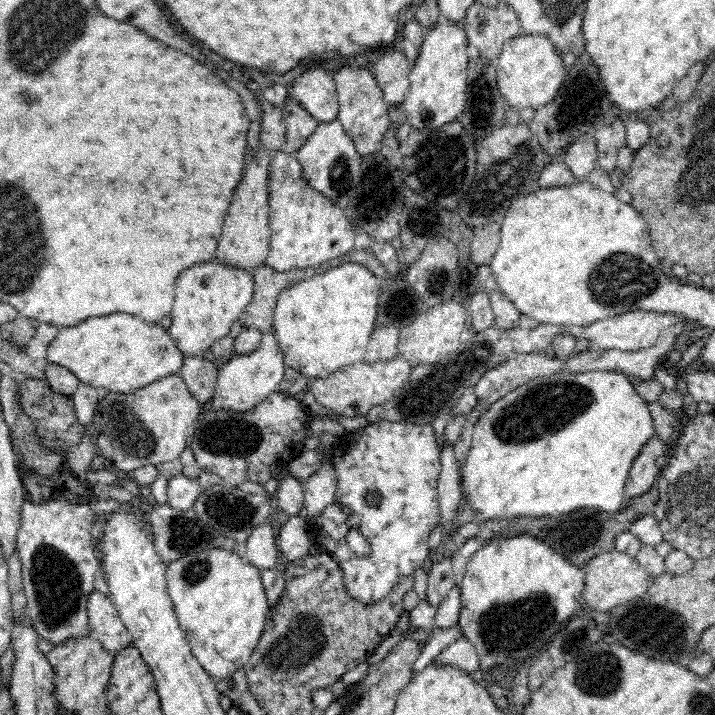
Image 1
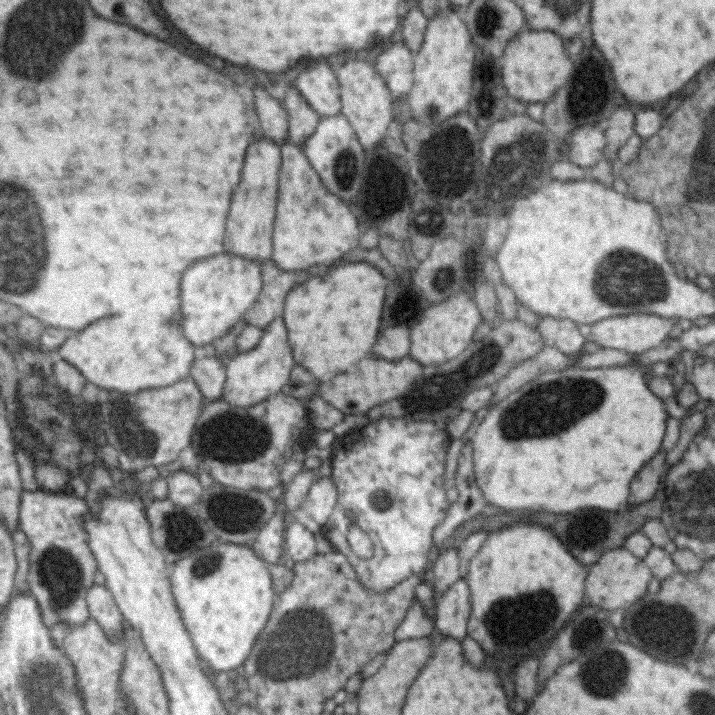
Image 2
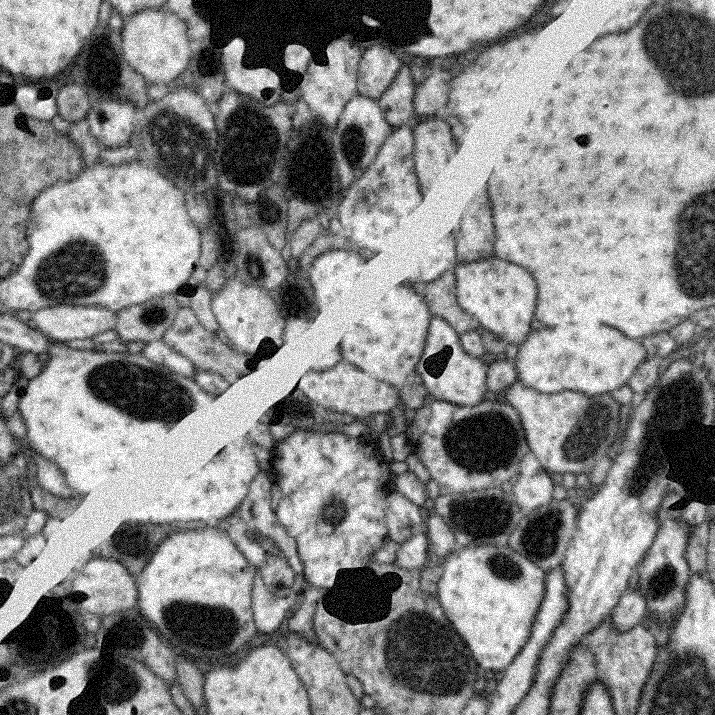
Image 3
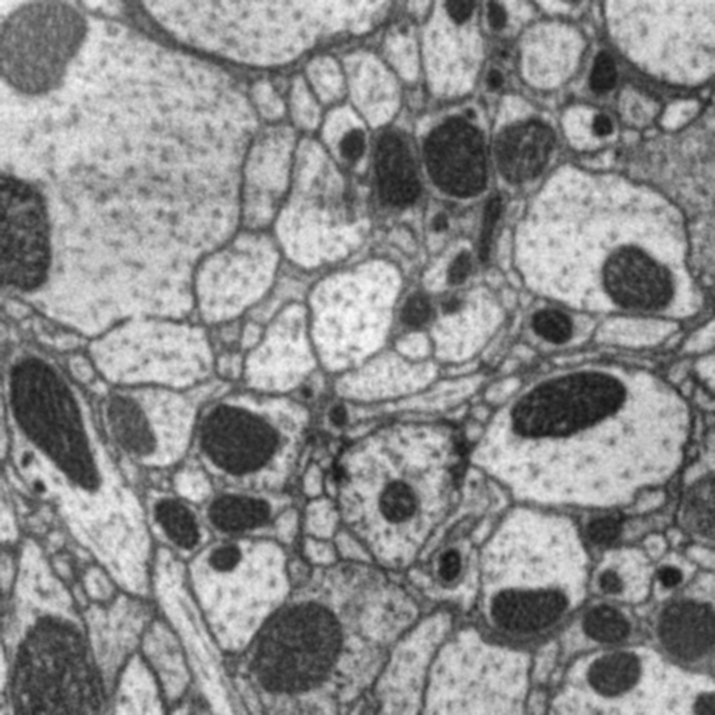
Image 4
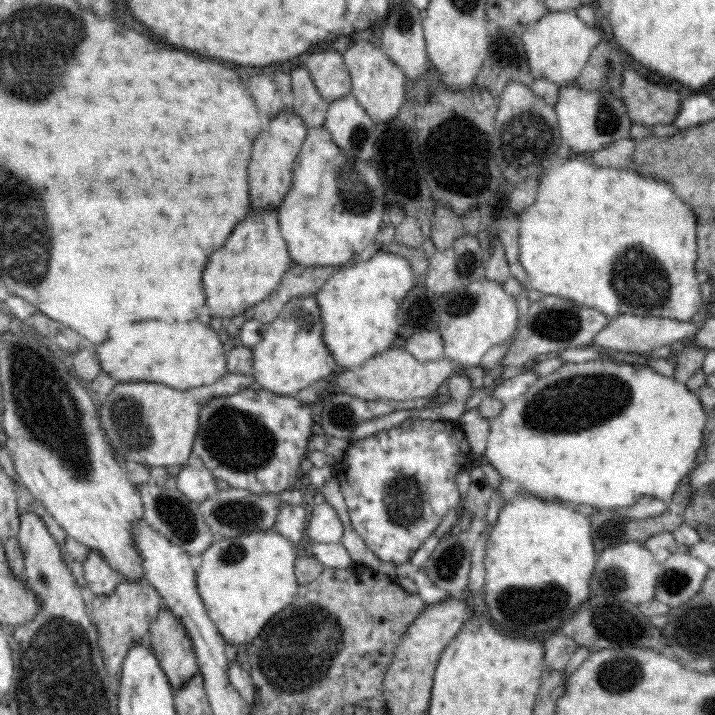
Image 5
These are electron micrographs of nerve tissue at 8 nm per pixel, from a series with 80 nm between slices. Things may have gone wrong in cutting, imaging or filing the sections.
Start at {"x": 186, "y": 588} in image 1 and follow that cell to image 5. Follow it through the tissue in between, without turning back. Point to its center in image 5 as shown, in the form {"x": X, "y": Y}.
{"x": 245, "y": 580}

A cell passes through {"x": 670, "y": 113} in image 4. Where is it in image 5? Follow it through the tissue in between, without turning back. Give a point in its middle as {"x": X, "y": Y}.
{"x": 696, "y": 109}

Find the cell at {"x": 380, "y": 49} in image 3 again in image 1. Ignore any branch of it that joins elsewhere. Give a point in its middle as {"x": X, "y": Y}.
{"x": 315, "y": 90}

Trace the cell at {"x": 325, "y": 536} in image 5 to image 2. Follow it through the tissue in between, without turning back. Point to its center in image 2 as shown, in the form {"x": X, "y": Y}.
{"x": 316, "y": 512}

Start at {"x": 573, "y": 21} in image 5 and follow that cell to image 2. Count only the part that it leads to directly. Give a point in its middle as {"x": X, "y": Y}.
{"x": 536, "y": 63}

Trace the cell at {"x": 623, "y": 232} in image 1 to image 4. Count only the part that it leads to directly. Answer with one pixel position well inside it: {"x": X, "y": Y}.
{"x": 597, "y": 241}

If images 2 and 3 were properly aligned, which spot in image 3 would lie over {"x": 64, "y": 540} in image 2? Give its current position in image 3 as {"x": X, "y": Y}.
{"x": 662, "y": 552}

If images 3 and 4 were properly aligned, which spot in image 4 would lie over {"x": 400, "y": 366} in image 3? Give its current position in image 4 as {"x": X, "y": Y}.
{"x": 322, "y": 358}

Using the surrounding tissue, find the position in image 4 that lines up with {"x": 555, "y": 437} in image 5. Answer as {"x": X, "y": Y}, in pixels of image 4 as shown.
{"x": 555, "y": 437}

